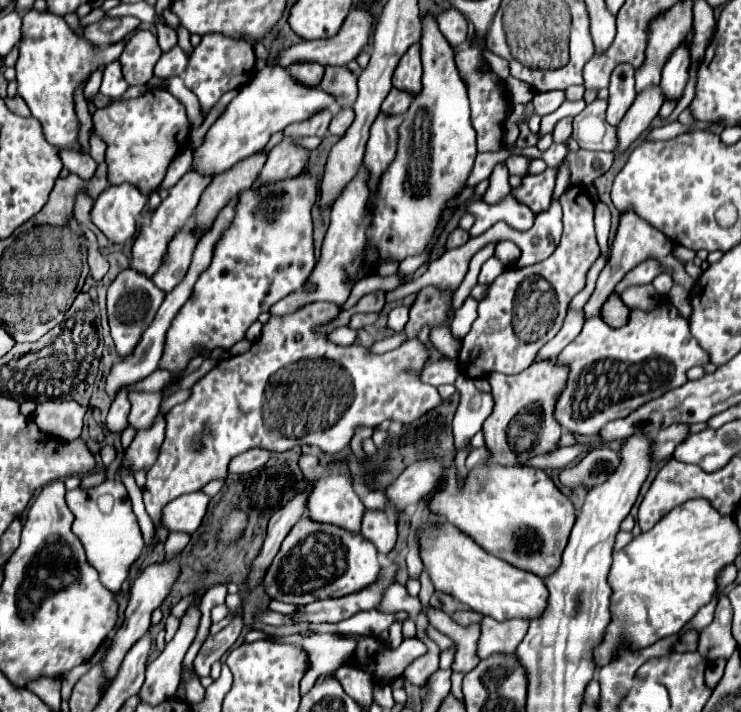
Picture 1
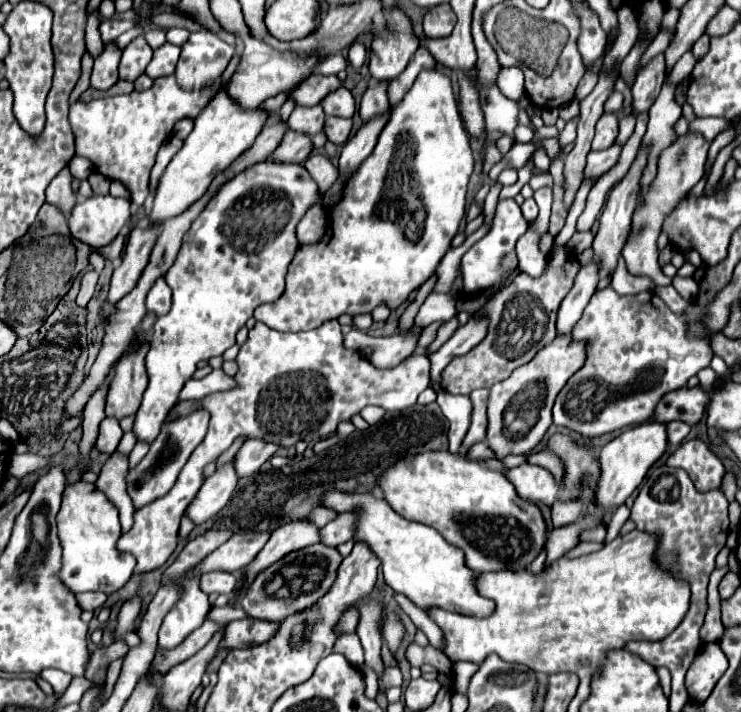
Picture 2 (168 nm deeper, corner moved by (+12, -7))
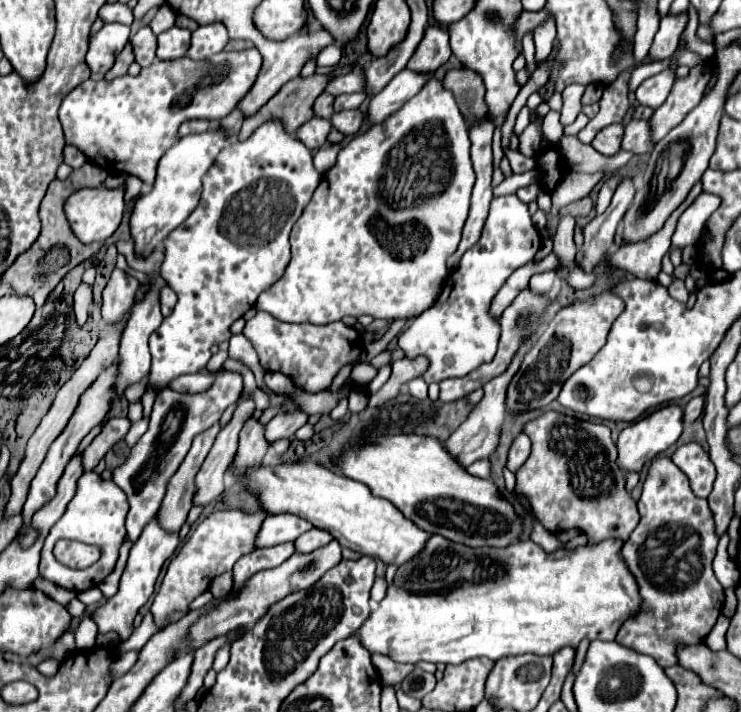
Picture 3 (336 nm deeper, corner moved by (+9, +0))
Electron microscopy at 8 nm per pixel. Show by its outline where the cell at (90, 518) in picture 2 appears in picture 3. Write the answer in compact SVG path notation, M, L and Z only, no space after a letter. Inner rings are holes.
M89 471L83 473L77 481L77 493L75 497L69 501L65 515L51 527L45 545L41 549L41 561L39 561L39 575L45 577L47 581L69 589L69 591L85 591L89 587L97 587L115 567L115 561L119 557L119 547L125 539L125 515L129 511L129 503L127 503L127 495L113 483L113 481L105 481L101 479L101 475ZM59 539L73 539L73 541L81 541L87 545L95 545L101 549L101 557L97 563L93 563L87 569L69 569L65 565L61 565L59 561L55 561L53 557L53 545Z

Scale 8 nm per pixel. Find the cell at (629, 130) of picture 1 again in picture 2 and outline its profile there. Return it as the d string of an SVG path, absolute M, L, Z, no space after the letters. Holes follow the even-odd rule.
M656 56L648 66L644 66L632 84L632 116L640 112L648 112L656 96L660 94L660 88L666 78L666 68L664 68L664 56Z

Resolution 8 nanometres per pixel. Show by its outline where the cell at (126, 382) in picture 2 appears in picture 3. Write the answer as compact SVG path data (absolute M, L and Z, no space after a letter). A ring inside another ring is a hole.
M147 289L143 293L141 299L135 301L133 309L131 309L131 315L129 315L129 321L123 329L123 335L121 335L121 347L119 347L119 381L117 381L117 387L115 387L115 393L117 395L123 395L123 391L127 389L127 385L139 381L141 377L145 377L149 373L149 367L151 367L151 353L149 353L149 335L161 325L163 321L163 315L161 315L161 309L159 309L159 289Z

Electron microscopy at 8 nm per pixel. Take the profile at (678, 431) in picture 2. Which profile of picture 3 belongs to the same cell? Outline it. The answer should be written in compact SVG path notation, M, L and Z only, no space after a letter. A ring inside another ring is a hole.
M703 395L693 397L693 399L685 405L685 423L693 423L695 419L699 419L701 413L703 413L703 407L705 407L705 397L703 397Z

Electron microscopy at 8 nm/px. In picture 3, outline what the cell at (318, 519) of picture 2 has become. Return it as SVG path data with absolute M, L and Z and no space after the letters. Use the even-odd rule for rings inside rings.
M269 515L257 535L257 547L271 547L285 541L295 541L299 535L309 531L313 525L295 515Z

